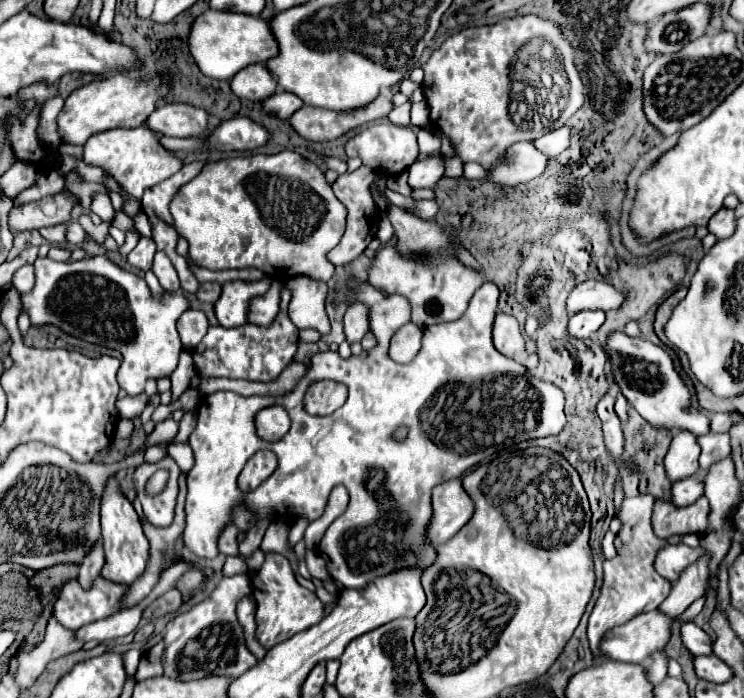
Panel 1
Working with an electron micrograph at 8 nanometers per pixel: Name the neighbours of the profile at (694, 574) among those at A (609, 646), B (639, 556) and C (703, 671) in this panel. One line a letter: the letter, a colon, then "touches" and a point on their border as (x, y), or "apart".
A: touches (663, 613)
B: touches (665, 597)
C: apart

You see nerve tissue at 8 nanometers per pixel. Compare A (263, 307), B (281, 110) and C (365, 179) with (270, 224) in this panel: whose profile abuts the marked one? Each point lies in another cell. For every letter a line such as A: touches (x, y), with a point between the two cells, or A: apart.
A: touches (278, 279)
B: apart
C: touches (345, 226)

